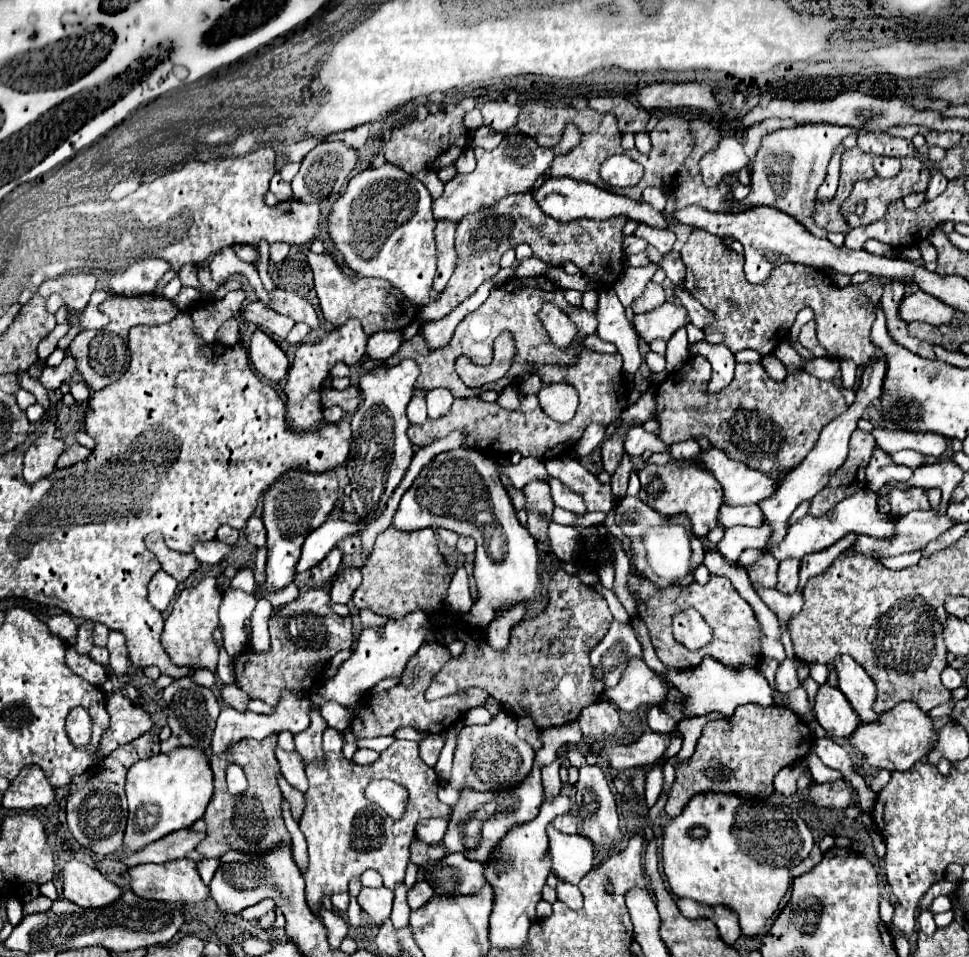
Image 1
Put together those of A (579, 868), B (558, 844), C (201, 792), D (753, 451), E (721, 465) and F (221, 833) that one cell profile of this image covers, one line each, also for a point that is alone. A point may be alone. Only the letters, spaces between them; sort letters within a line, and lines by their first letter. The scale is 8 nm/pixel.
A B
C
D
E
F

